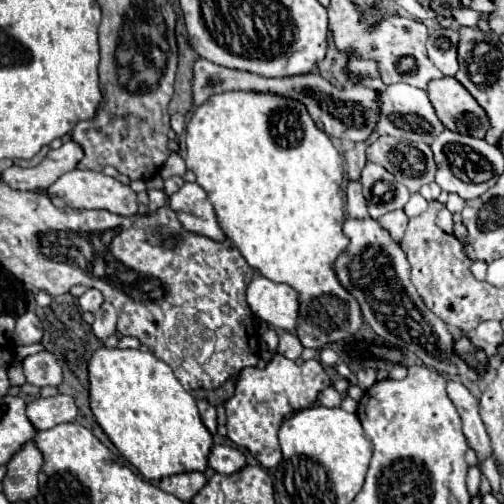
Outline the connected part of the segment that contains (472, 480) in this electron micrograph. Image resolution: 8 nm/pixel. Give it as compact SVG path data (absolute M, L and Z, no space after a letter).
M471 466L469 476L467 476L467 488L469 488L471 496L475 496L479 492L479 484L481 484L481 470L479 470L479 466Z

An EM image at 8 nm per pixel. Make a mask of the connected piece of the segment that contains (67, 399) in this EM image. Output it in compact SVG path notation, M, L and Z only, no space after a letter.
M57 394L53 398L37 398L27 406L27 418L35 430L51 430L57 424L73 422L77 406L71 396Z

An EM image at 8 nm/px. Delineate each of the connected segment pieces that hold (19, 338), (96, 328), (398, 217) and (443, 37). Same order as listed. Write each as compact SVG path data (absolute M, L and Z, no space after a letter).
M25 312L17 318L17 328L13 332L15 344L37 344L41 336L43 336L43 326L35 312Z
M105 302L97 312L95 312L95 322L93 322L93 332L97 338L101 338L103 342L115 334L115 326L117 326L117 310Z
M393 210L385 216L381 216L377 222L391 234L391 238L395 242L401 242L403 234L405 234L405 228L407 228L407 216L405 216L403 210Z
M437 28L429 34L427 40L429 60L445 76L453 76L457 72L457 42L459 42L459 34L449 28Z

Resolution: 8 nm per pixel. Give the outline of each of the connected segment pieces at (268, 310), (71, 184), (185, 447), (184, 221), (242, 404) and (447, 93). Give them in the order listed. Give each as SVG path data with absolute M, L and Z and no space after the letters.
M257 274L247 288L247 302L251 312L273 328L283 328L291 334L297 332L299 296L291 286L271 282Z
M73 170L73 172L67 172L47 192L49 194L57 194L71 208L83 208L83 210L103 208L103 210L109 210L109 212L119 214L119 216L135 216L139 212L137 194L131 190L131 186L121 184L115 178L105 176L103 172L93 172L93 170Z
M99 348L91 356L87 366L89 372L89 406L97 420L97 424L105 430L109 440L117 446L117 450L147 478L159 480L165 476L181 474L181 472L205 472L207 456L213 446L213 438L209 430L203 426L195 398L179 384L171 366L163 360L155 358L151 352L143 350L121 350L121 348Z
M185 182L173 196L169 196L167 206L177 214L181 226L187 232L211 238L215 242L225 240L225 234L219 228L217 216L213 212L213 206L199 184Z
M275 354L271 362L261 368L243 368L235 384L235 394L225 402L227 410L227 438L241 448L247 448L255 460L265 468L275 468L281 460L277 432L285 416L309 408L317 402L317 394L331 386L321 362L307 360L297 366L293 360Z
M455 78L433 80L427 94L445 128L473 138L485 138L491 126L487 114Z

